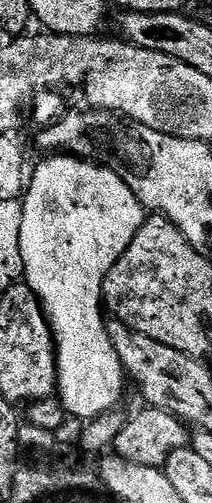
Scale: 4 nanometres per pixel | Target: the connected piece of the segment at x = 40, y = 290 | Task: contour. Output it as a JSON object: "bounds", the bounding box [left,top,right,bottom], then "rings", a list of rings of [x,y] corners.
{"bounds":[19,155,147,419],"rings":[[[72,155],[46,157],[49,158],[34,173],[32,170],[23,194],[22,231],[19,232],[25,268],[23,281],[40,299],[57,345],[56,396],[70,418],[92,419],[116,410],[125,393],[127,374],[105,330],[107,317],[103,312],[103,290],[111,267],[115,267],[123,251],[131,247],[131,239],[135,239],[147,213],[131,187],[127,187],[121,176],[108,165]]]}

